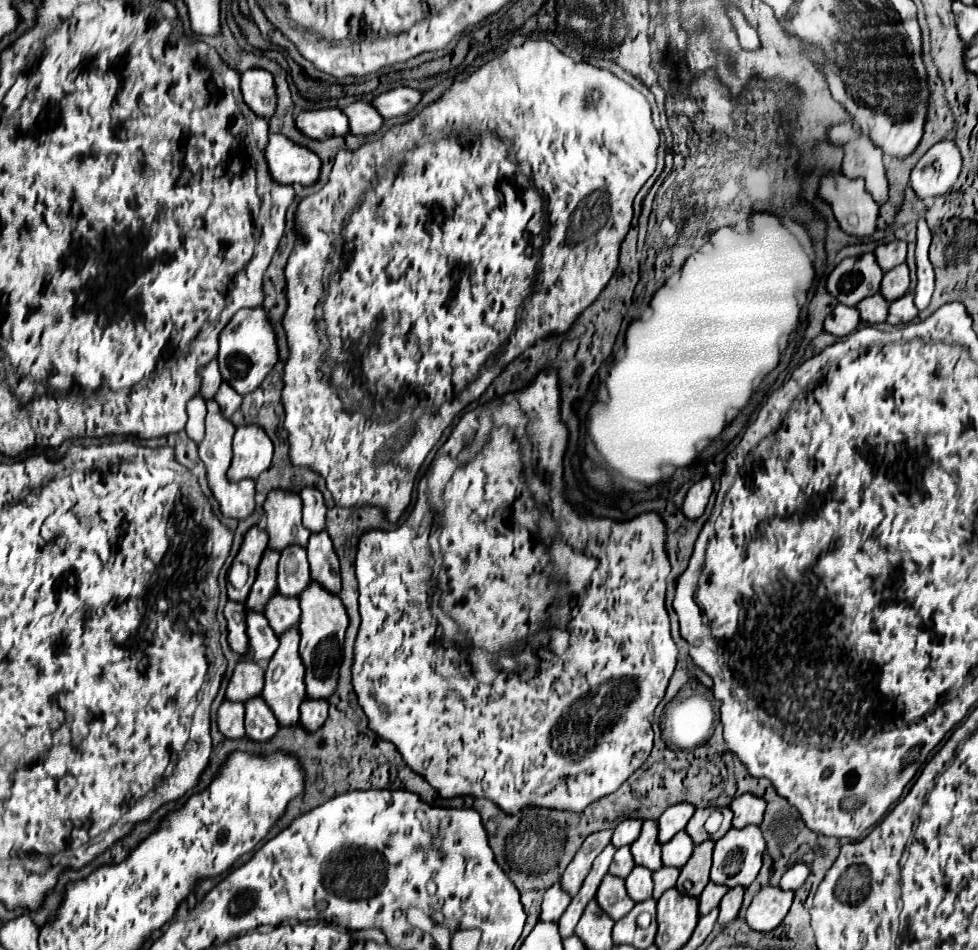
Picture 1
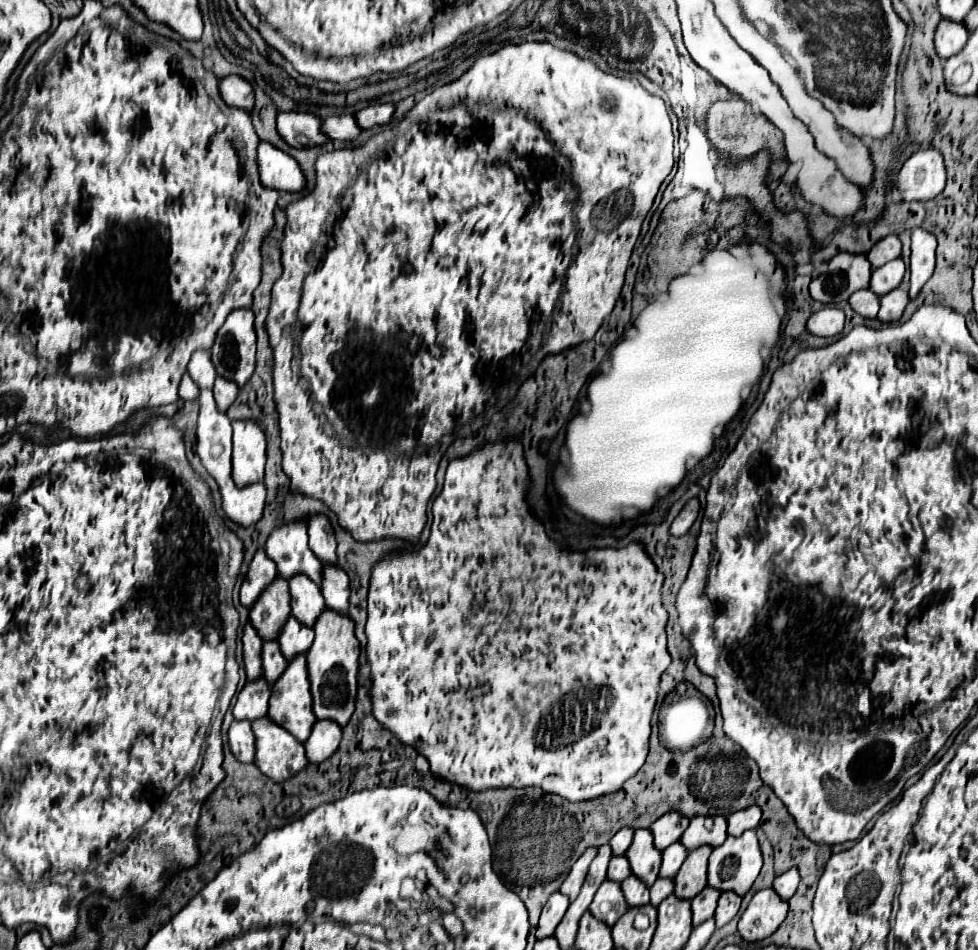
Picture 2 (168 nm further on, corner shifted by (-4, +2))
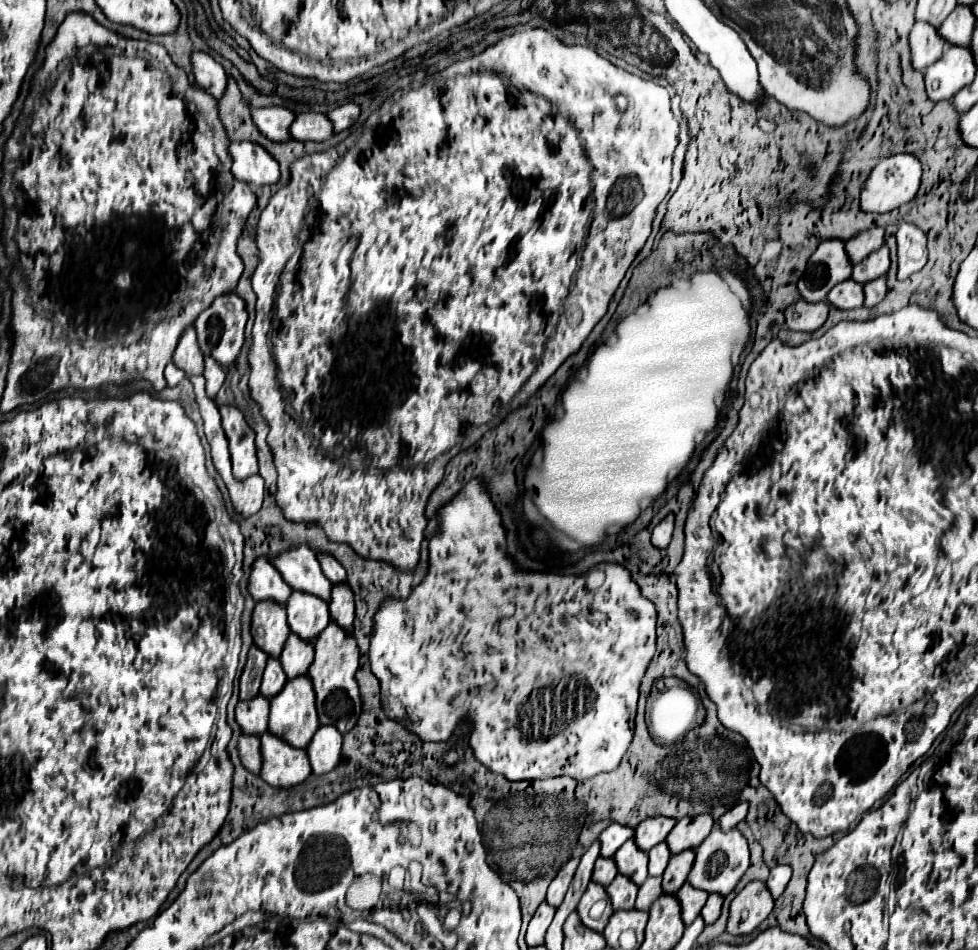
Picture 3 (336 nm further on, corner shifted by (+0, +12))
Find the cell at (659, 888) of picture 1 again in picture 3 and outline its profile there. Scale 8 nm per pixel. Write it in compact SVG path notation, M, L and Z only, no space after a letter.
M647 878L645 884L639 886L639 894L637 894L637 902L635 908L637 910L649 910L649 906L663 894L661 890L661 878Z

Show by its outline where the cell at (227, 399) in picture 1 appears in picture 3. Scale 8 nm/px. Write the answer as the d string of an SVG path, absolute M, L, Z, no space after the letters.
M205 356L205 370L203 370L203 376L207 380L207 396L209 398L215 398L215 394L219 392L223 380L225 380L225 372L223 368L217 364L217 360L213 360L211 356Z

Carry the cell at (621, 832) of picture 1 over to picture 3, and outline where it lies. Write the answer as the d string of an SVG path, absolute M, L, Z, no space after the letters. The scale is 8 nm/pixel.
M611 824L609 828L605 828L599 836L601 842L601 856L603 858L613 858L615 852L623 846L623 842L627 842L635 832L627 826L621 824Z

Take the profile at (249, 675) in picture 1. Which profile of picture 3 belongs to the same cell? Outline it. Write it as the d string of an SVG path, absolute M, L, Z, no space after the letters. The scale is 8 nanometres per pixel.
M257 696L253 700L239 702L235 708L235 718L243 734L263 736L267 732L267 722L269 722L269 700Z

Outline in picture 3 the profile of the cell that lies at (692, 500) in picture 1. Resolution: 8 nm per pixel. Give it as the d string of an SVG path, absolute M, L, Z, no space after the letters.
M669 514L663 522L659 522L655 526L655 530L651 534L651 544L655 548L663 550L663 548L669 546L669 540L671 540L671 534L673 534L673 522L675 522L675 518L673 518L673 514Z

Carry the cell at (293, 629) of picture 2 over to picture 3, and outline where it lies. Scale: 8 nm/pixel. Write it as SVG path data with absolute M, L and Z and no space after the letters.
M291 634L287 638L279 662L287 674L287 680L293 680L293 676L305 676L309 664L313 662L313 646L309 642L303 642L295 634Z

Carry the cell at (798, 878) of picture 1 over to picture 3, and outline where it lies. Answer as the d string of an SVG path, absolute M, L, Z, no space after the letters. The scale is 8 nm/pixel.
M775 866L775 868L771 870L771 876L769 876L769 880L767 880L767 890L771 892L771 896L773 896L775 900L783 894L789 878L791 878L791 868L789 868L789 866Z

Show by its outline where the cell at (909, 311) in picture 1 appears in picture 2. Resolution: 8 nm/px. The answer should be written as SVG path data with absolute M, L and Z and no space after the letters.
M903 282L897 290L881 296L881 310L877 318L881 322L895 322L901 318L907 304L909 304L909 284Z

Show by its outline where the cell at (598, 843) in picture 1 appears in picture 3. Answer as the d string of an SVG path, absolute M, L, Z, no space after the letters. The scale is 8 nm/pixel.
M571 858L571 860L559 870L559 874L553 878L553 882L549 884L549 890L547 890L547 898L545 898L545 900L547 900L553 908L557 908L557 906L561 904L561 900L565 898L565 892L567 892L569 884L571 884L571 878L573 878L575 870L577 870L577 864L579 864L579 858Z

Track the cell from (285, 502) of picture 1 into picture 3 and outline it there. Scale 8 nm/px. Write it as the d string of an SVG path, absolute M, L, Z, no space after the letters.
M307 546L291 548L289 552L277 556L273 560L273 566L281 572L283 580L293 590L313 594L329 604L333 584L329 584L329 580L325 580L325 574L321 572L319 560L313 550L309 550Z

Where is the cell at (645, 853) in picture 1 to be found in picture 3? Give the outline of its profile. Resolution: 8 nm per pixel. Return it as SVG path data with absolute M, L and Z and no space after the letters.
M633 838L627 840L617 854L613 856L619 874L629 876L629 880L633 880L637 886L641 886L647 878L647 854L637 850Z

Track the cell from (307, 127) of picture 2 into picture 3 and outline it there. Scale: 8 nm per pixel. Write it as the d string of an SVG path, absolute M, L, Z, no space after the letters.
M269 106L269 108L251 108L251 118L257 130L275 142L289 140L289 126L295 118L295 114L281 106Z

